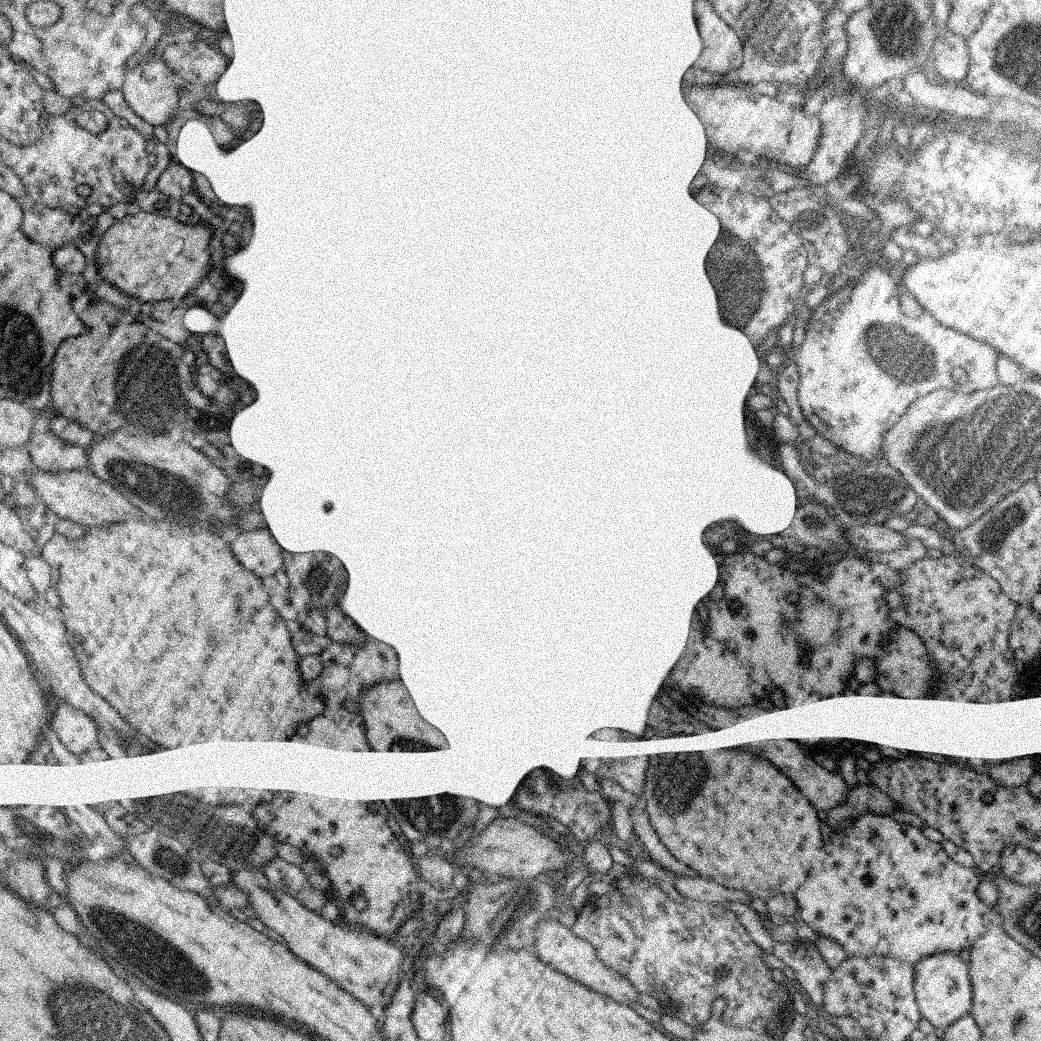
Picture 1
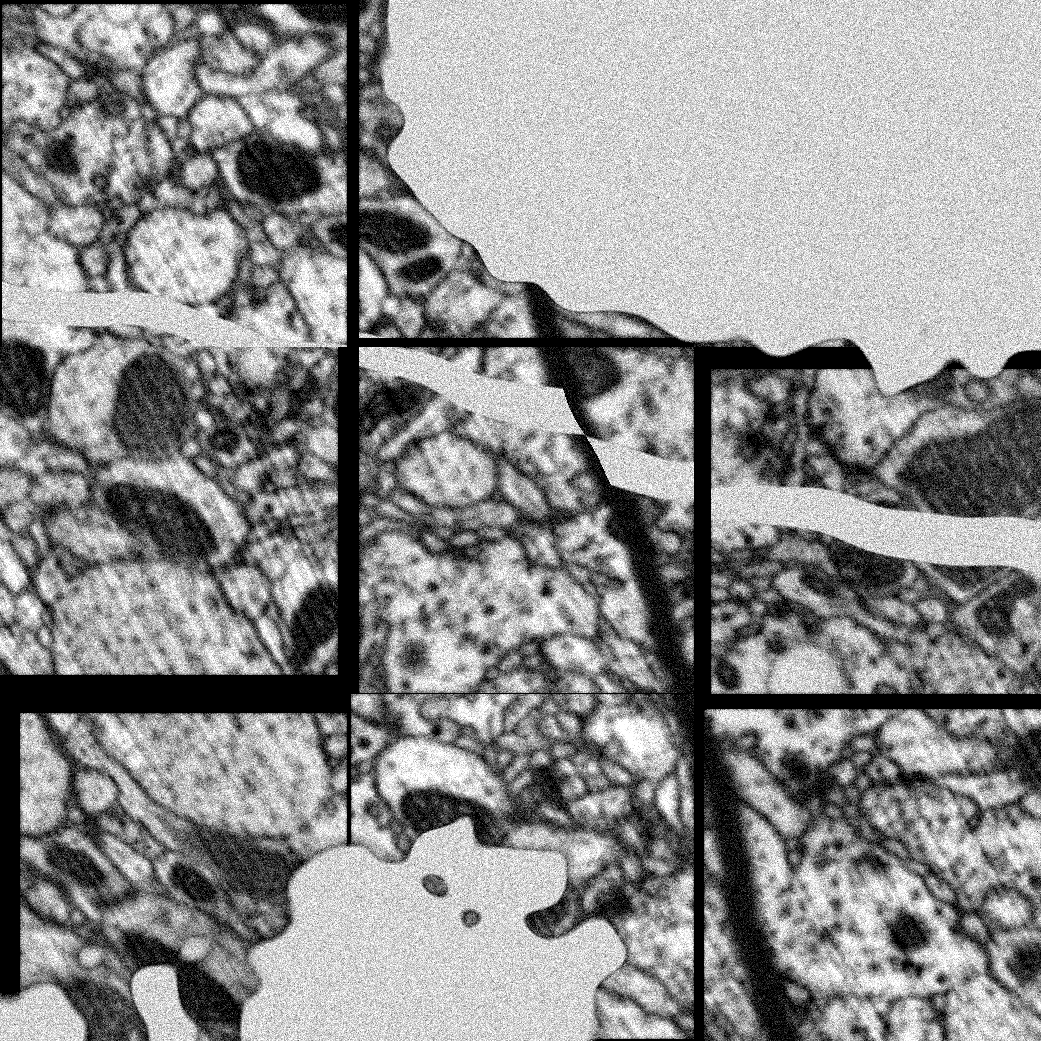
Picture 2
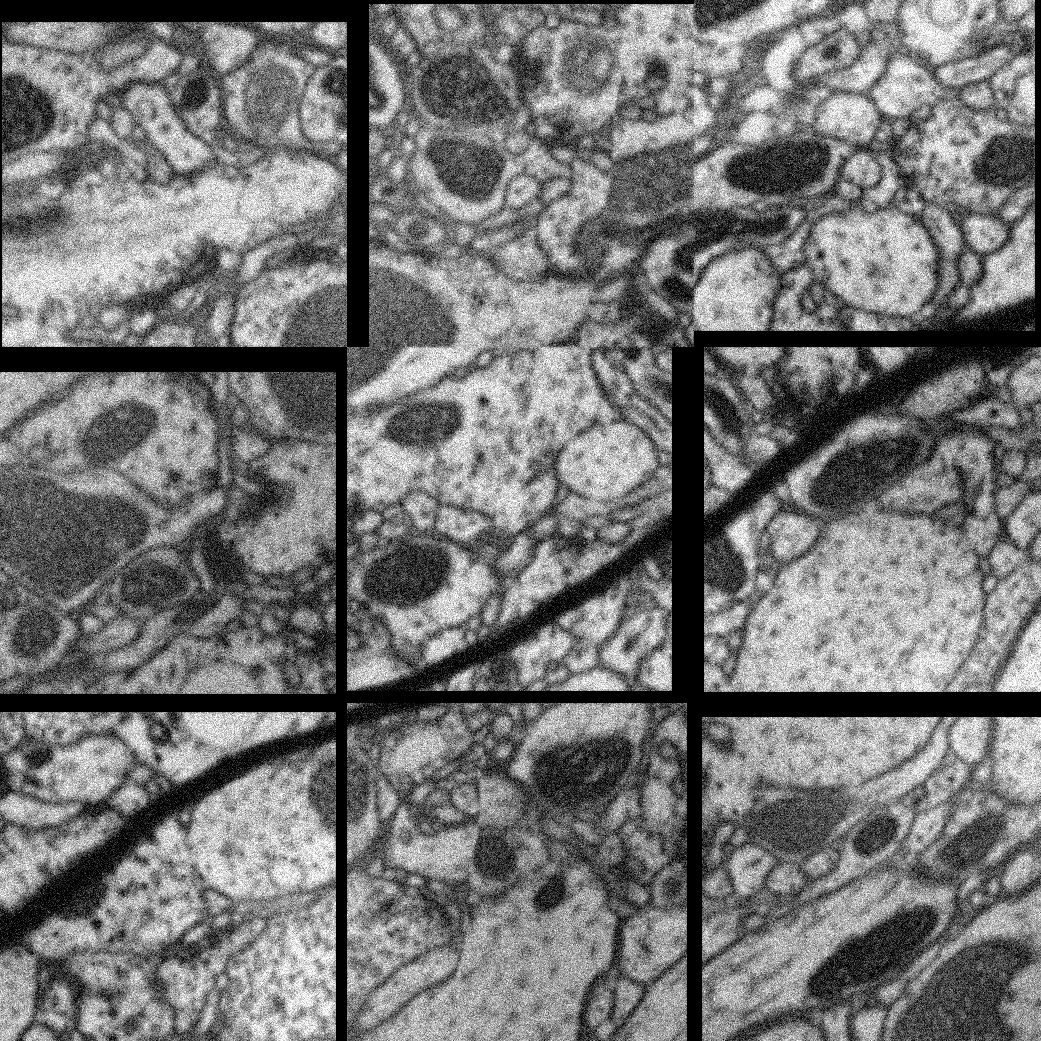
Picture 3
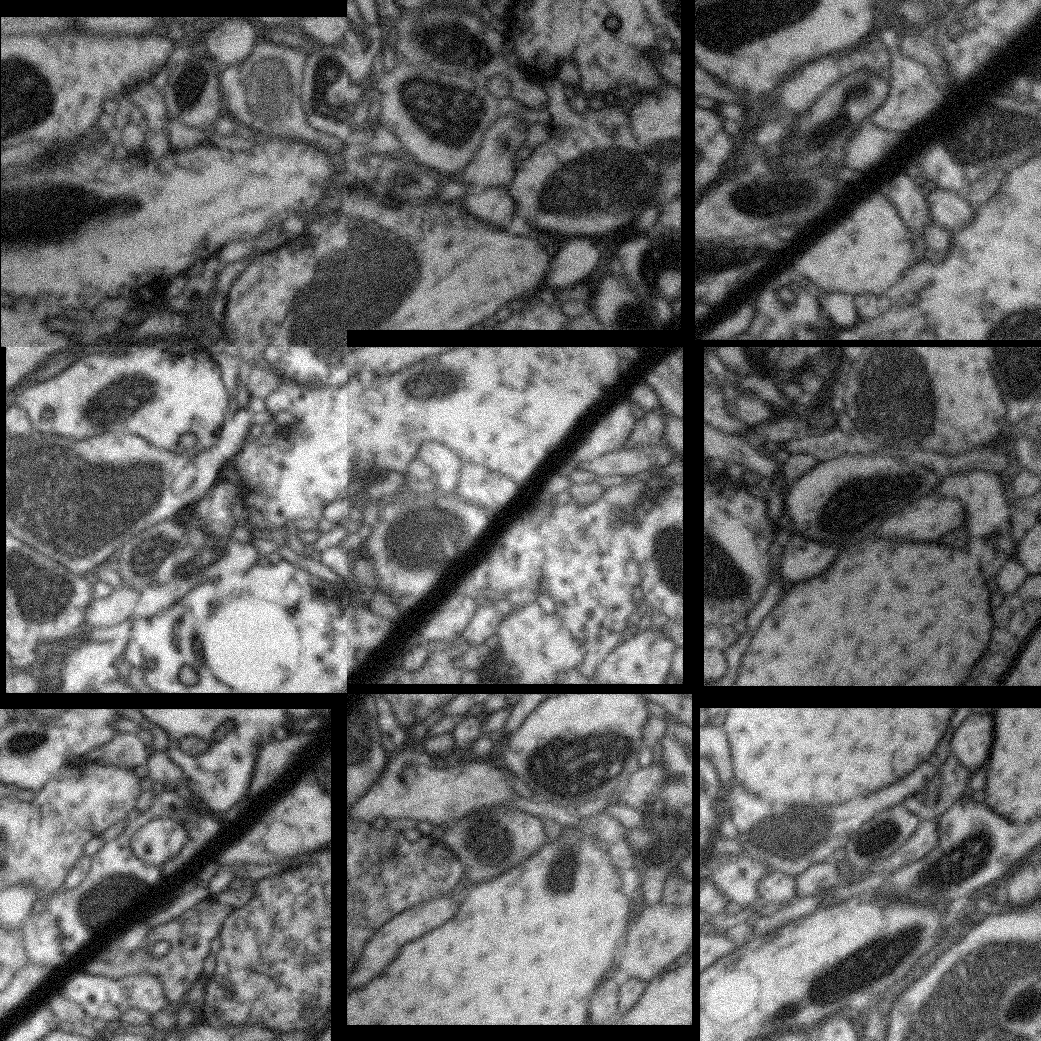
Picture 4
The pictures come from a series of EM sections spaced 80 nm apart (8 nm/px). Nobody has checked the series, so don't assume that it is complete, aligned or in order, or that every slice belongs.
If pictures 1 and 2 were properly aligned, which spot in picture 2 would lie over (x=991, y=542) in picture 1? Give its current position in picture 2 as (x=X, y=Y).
(x=994, y=613)

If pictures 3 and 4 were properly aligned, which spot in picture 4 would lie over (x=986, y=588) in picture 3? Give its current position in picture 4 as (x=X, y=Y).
(x=995, y=600)

